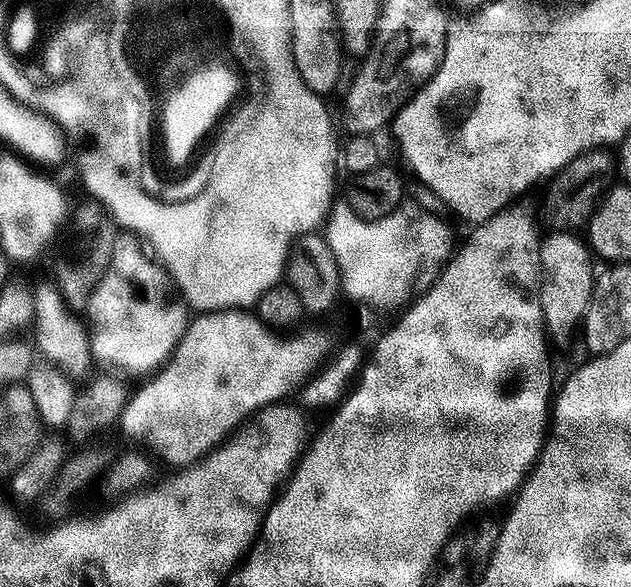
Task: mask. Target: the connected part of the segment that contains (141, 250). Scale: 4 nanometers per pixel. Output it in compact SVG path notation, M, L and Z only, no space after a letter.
M120 235L113 243L109 267L96 285L92 298L89 299L86 317L88 317L87 324L90 326L93 362L99 368L100 365L104 368L101 370L111 371L116 375L129 373L132 377L143 378L145 375L155 374L172 356L177 343L188 330L190 309L182 300L171 275L165 271L164 266L149 256L145 246L135 236Z

